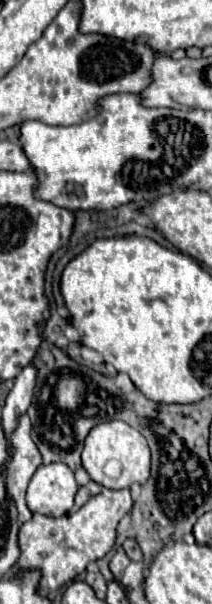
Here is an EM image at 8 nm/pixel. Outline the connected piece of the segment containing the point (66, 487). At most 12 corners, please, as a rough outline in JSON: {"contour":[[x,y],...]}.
{"contour":[[42,464],[28,484],[32,512],[62,516],[78,484],[66,464]]}

